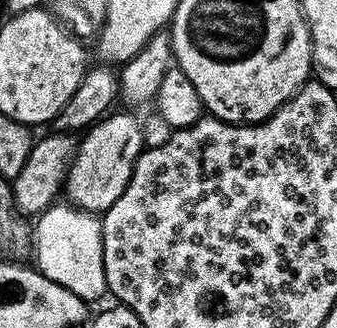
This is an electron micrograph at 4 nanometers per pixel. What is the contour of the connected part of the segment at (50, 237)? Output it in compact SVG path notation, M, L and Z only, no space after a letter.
M51 204L37 215L32 226L32 251L38 257L37 269L43 276L76 292L87 300L107 293L102 255L102 223L91 211L80 210L69 204Z

